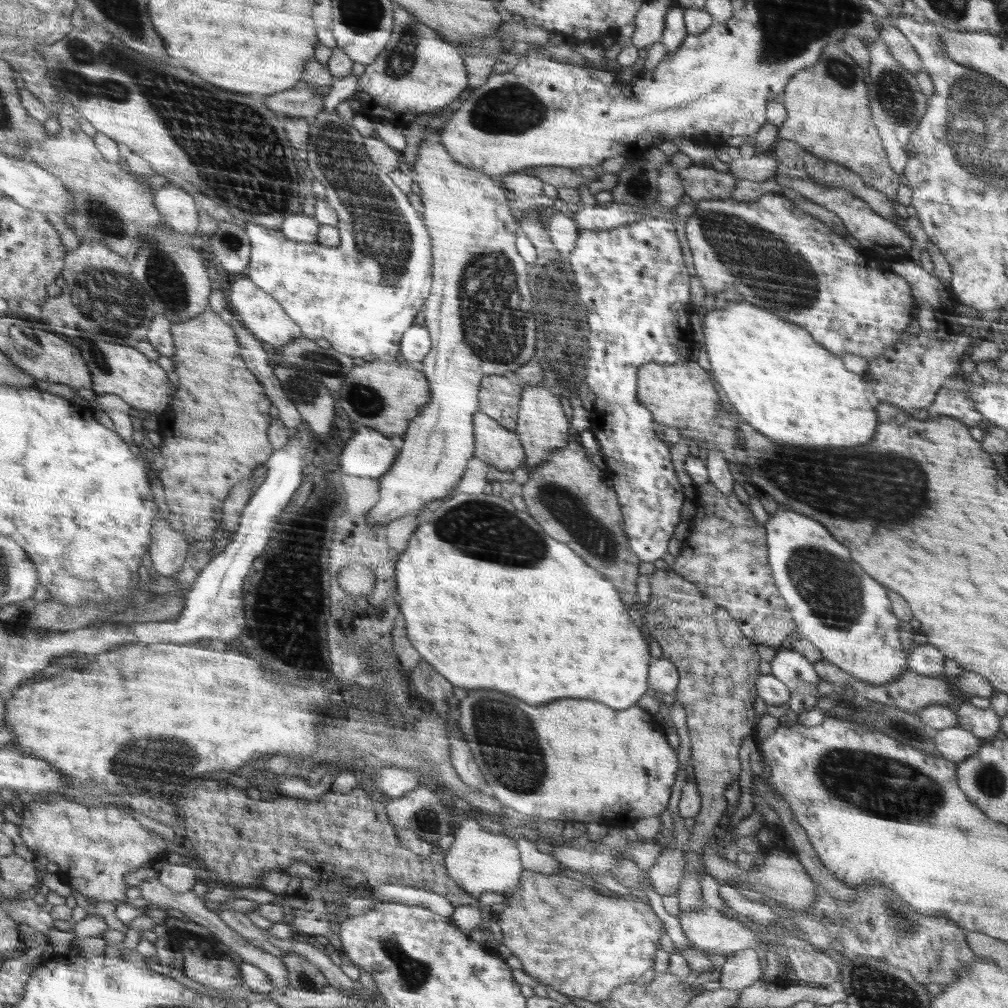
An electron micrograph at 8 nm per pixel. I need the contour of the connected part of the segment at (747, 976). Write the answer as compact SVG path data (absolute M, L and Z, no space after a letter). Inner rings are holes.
M742 949L728 955L720 972L720 986L730 990L742 990L758 982L763 971L763 957L754 949Z

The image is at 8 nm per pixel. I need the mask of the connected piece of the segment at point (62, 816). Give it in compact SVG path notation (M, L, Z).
M70 798L26 808L18 822L25 844L37 857L44 856L59 864L63 882L96 902L126 904L130 885L126 876L151 863L163 861L171 843L160 834L142 826L134 816L112 803L105 807L84 806Z

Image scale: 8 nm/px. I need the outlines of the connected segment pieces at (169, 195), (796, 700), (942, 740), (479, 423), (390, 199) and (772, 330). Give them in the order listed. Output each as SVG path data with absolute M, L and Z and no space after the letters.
M168 186L156 192L156 204L164 219L178 232L196 234L200 231L202 209L196 203L196 198L184 188Z
M777 648L769 662L772 675L786 683L791 691L790 710L797 715L808 712L816 706L820 695L816 686L821 680L814 664L793 648Z
M958 725L938 730L933 741L938 754L942 754L943 758L952 760L954 763L963 762L978 753L985 742L979 736L972 734L972 731Z
M481 411L475 415L474 431L474 456L505 471L525 465L525 448L515 431L498 425Z
M324 110L320 111L315 117L309 120L310 137L308 137L308 148L306 160L308 160L308 172L312 172L310 176L316 177L326 188L324 199L328 201L330 206L334 207L338 217L337 227L340 233L340 244L338 246L328 247L320 244L319 240L314 242L296 242L286 238L279 230L272 230L265 226L254 223L245 223L245 233L248 235L251 251L249 254L248 279L264 290L264 292L274 297L278 301L280 307L290 316L298 326L300 326L301 336L316 341L318 338L328 340L332 349L342 355L352 358L364 358L365 356L374 356L377 360L385 360L392 362L400 359L400 346L402 346L403 334L414 325L414 318L420 312L422 304L430 295L430 282L432 282L432 256L430 256L430 236L425 222L418 216L418 212L410 206L408 196L406 196L390 178L389 173L381 171L373 162L368 154L365 146L365 138L352 126L351 120L346 121L338 113L333 111L328 113Z
M746 300L712 310L706 316L701 314L696 324L698 340L706 348L710 372L746 424L774 442L792 446L862 446L872 440L878 426L878 413L866 398L866 380L848 372L840 357L816 343L805 327L782 320Z

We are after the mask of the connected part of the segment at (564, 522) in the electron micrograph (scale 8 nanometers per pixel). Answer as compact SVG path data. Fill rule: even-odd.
M575 434L568 446L553 449L549 460L533 467L528 481L522 485L522 498L527 506L528 514L536 522L552 534L552 538L560 538L560 542L572 546L584 562L596 566L600 574L612 578L624 594L624 602L628 608L638 602L636 598L636 578L640 560L630 547L630 539L626 535L620 512L619 502L612 488L608 488L602 478L598 478L598 468L594 462L582 454L582 444L576 442Z

